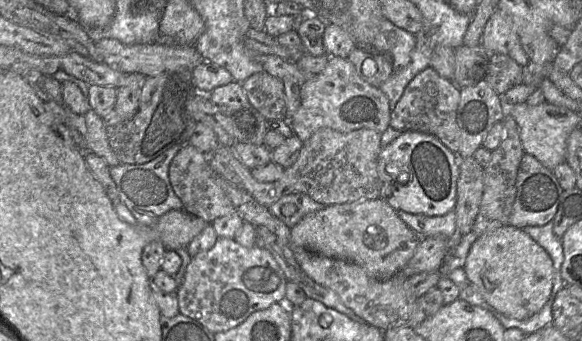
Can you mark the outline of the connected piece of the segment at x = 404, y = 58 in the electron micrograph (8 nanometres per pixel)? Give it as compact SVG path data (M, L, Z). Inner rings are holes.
M384 18L375 39L368 47L363 48L372 53L389 55L393 62L393 72L396 72L410 62L415 44L415 34L396 26L390 20Z

